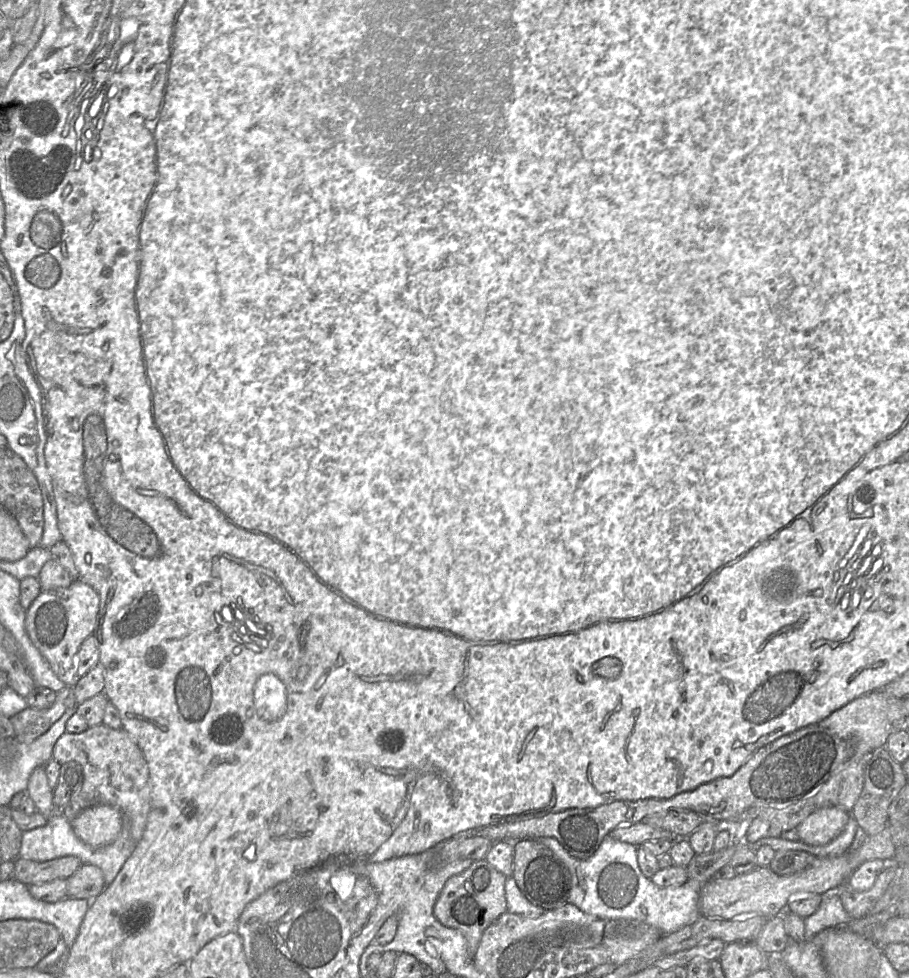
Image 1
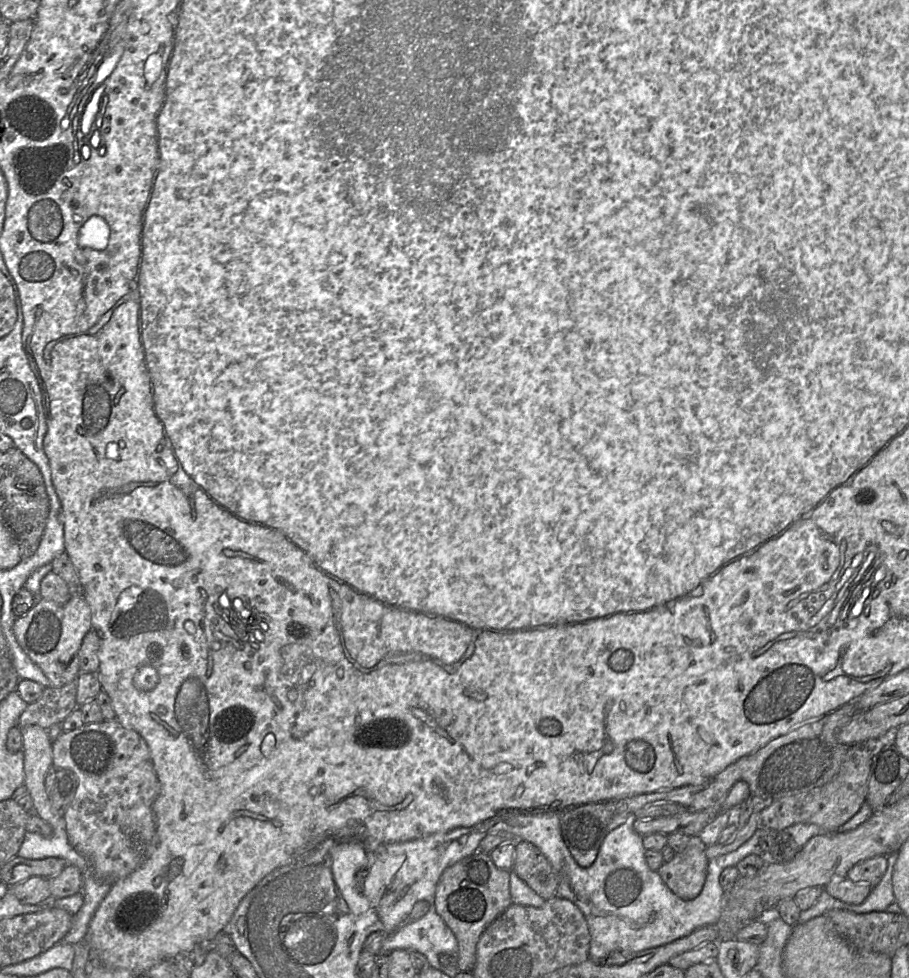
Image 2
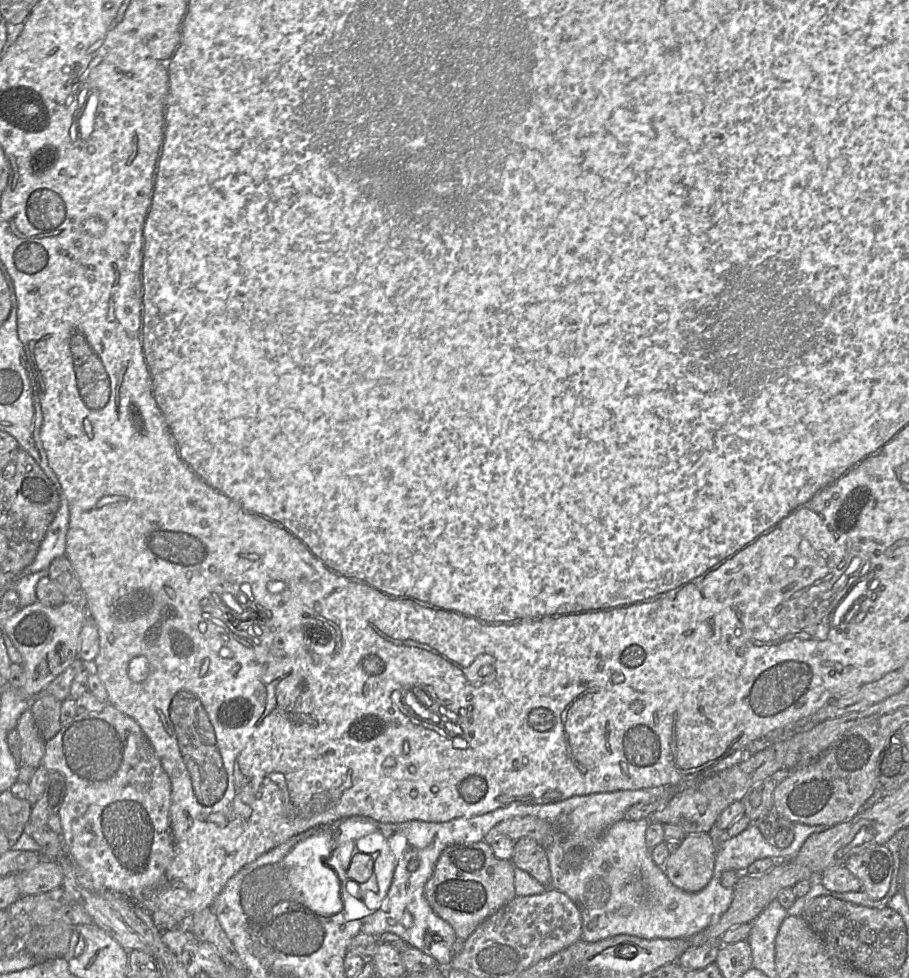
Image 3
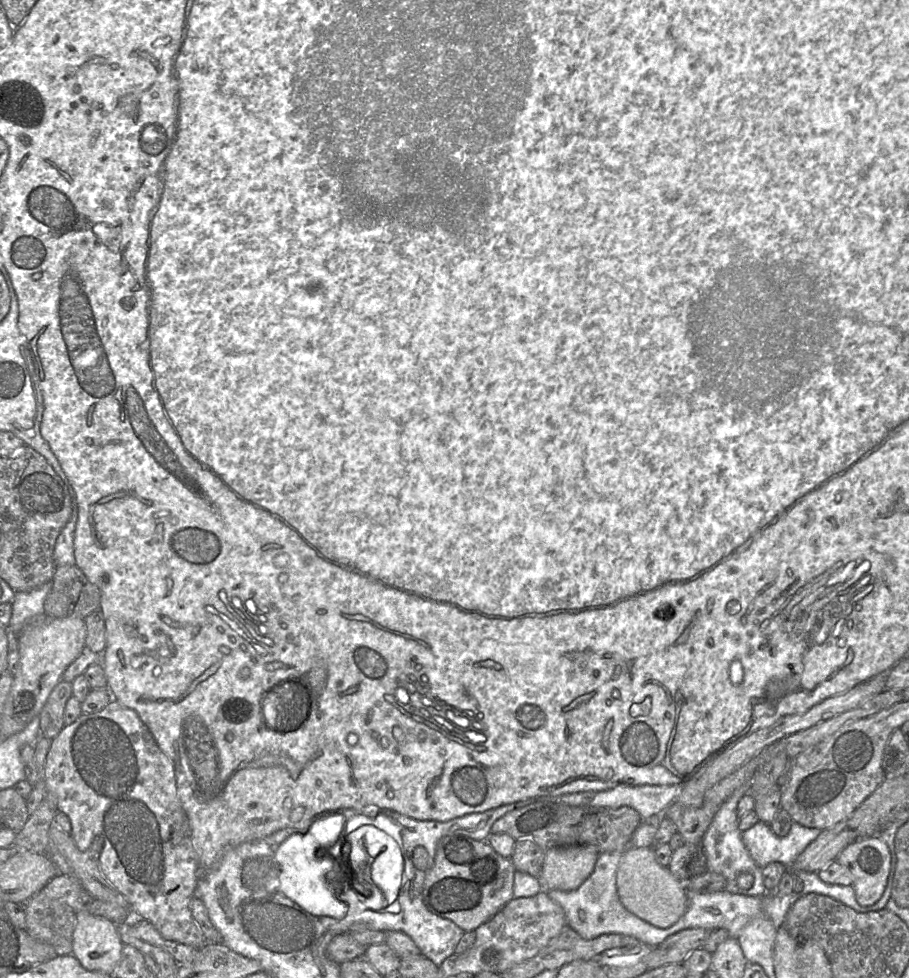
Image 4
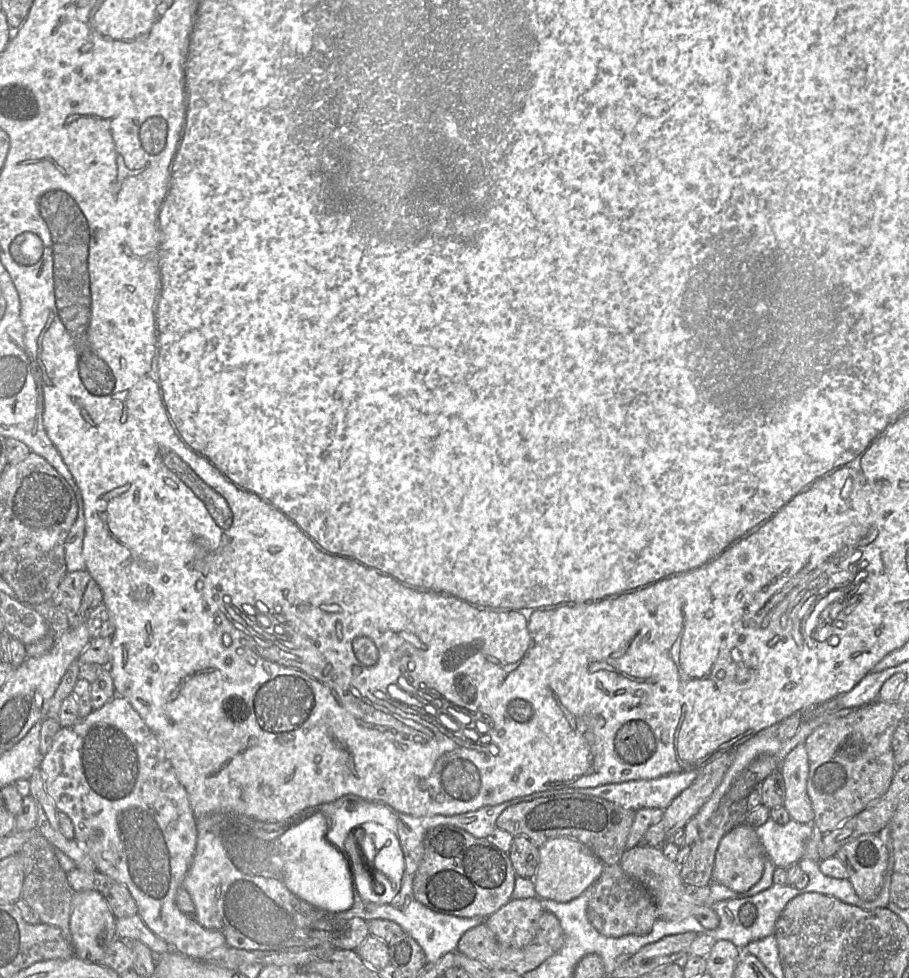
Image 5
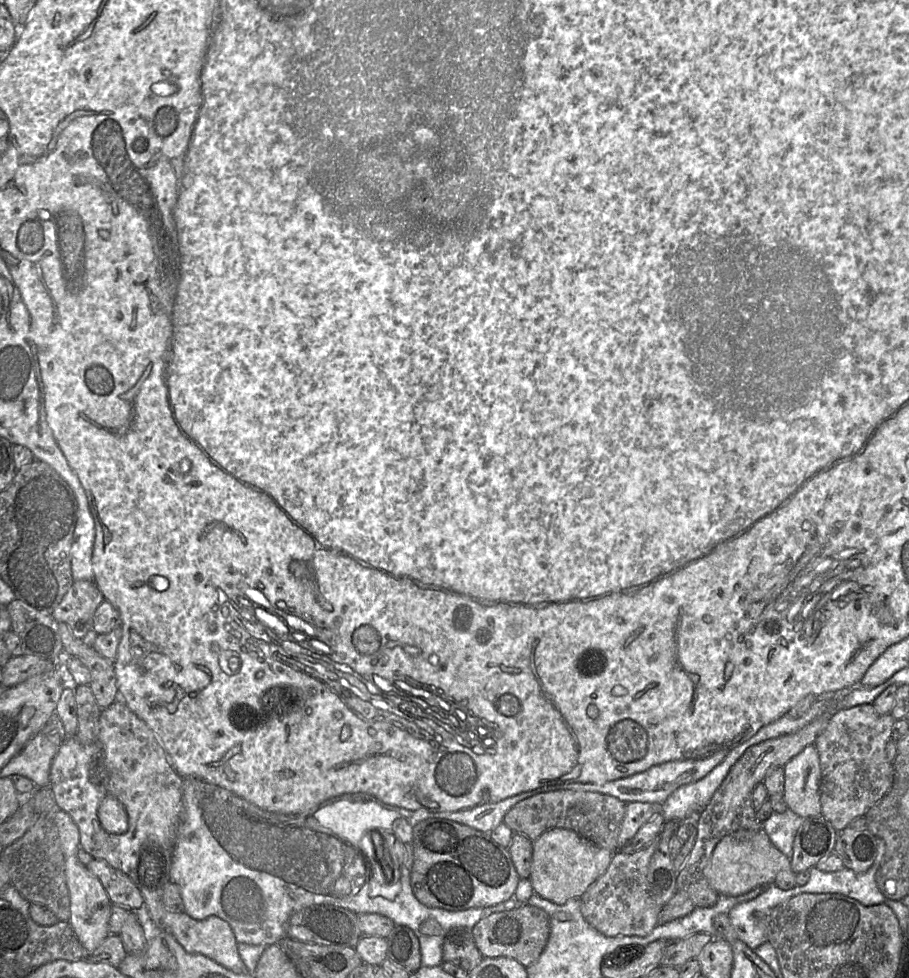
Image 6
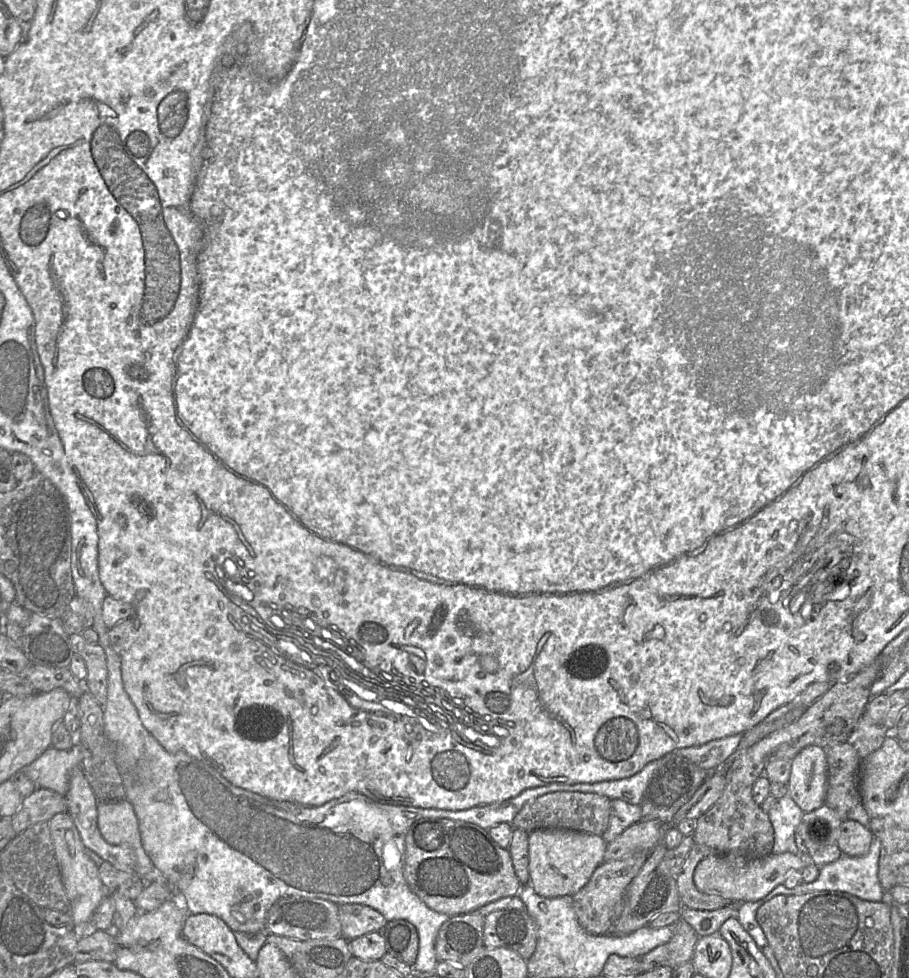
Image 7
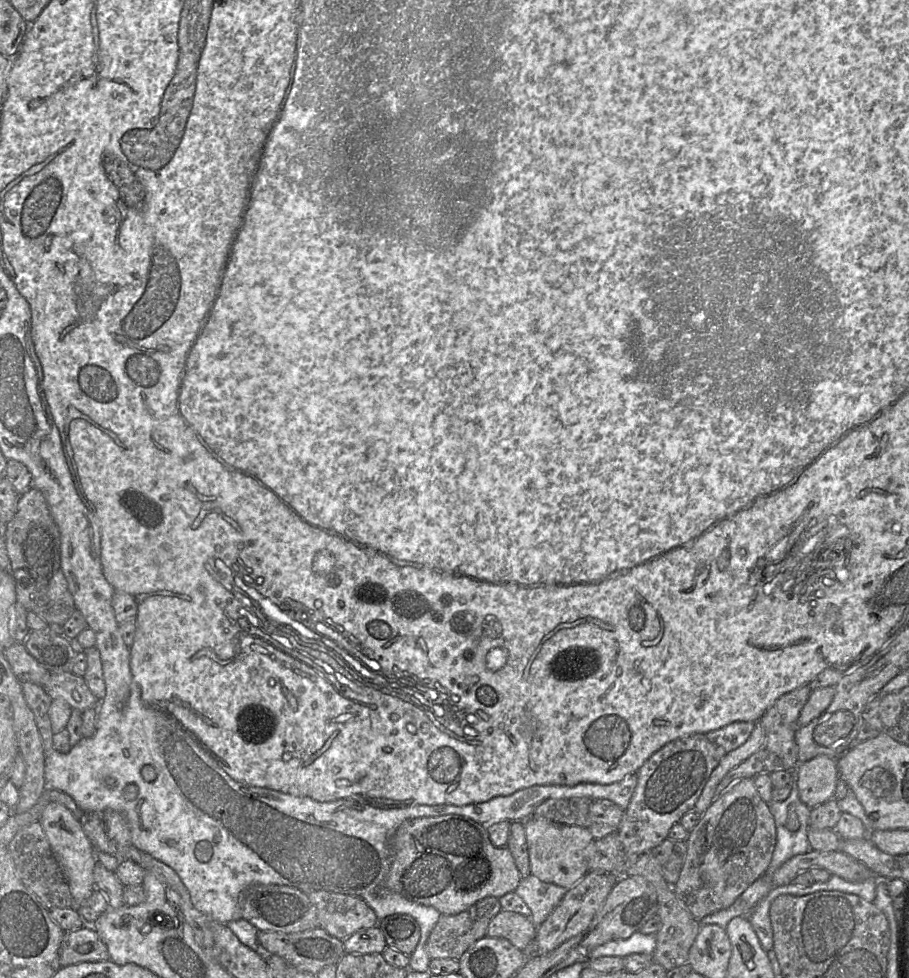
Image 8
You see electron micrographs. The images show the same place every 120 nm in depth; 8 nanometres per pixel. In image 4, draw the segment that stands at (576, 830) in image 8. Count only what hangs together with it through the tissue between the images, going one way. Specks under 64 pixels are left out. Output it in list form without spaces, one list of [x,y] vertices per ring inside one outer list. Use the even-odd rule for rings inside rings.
[[[594,845],[559,846],[545,851],[540,876],[542,890],[577,889],[593,872],[600,851]]]

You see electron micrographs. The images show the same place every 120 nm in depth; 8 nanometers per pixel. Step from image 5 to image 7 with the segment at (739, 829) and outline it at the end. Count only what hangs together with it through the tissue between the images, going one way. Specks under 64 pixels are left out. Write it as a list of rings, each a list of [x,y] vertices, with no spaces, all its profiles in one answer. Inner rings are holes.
[[[790,852],[771,853],[756,859],[747,859],[739,855],[711,854],[698,863],[693,880],[701,892],[717,894],[731,902],[754,902],[783,884],[791,871],[802,871],[809,862],[805,857]]]

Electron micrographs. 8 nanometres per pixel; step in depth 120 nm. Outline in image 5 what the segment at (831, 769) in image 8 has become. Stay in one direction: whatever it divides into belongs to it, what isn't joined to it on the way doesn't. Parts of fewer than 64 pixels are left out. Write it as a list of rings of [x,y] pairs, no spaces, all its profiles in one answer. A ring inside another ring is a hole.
[[[804,744],[797,745],[785,756],[780,771],[785,783],[783,805],[791,819],[812,824],[814,812],[807,795],[809,762]]]

